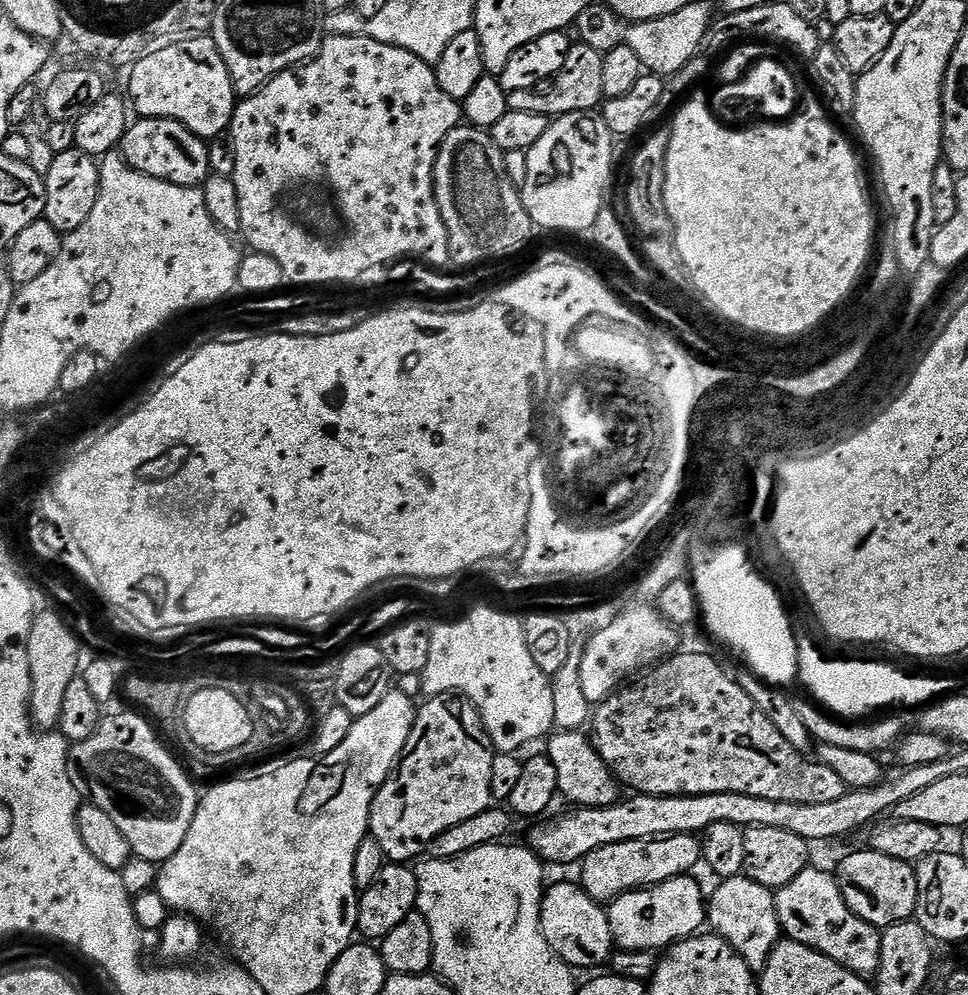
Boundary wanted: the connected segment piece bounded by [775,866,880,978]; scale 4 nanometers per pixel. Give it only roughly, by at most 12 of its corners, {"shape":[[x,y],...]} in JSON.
{"shape":[[809,866],[775,889],[787,939],[859,976],[880,971],[880,932]]}

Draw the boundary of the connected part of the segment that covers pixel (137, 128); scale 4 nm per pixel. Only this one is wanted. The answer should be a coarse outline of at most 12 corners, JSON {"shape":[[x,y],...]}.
{"shape":[[177,120],[129,123],[118,152],[134,170],[200,188],[207,143]]}

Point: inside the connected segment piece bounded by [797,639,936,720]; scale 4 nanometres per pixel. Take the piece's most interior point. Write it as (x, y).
(849, 689)

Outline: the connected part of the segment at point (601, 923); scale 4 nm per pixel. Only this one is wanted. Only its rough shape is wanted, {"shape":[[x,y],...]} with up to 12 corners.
{"shape":[[579,883],[556,884],[540,929],[573,970],[607,965],[607,907]]}

